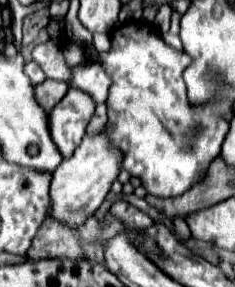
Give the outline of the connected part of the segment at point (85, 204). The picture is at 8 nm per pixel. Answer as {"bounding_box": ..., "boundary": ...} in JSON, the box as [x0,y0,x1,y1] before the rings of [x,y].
{"bounding_box":[48,132,120,230],"boundary":[[[104,132],[96,136],[86,136],[76,148],[74,156],[62,160],[62,164],[52,172],[50,182],[50,212],[48,216],[78,230],[88,216],[92,216],[98,206],[104,202],[104,196],[110,190],[110,184],[120,172],[120,152],[108,144]]]}

